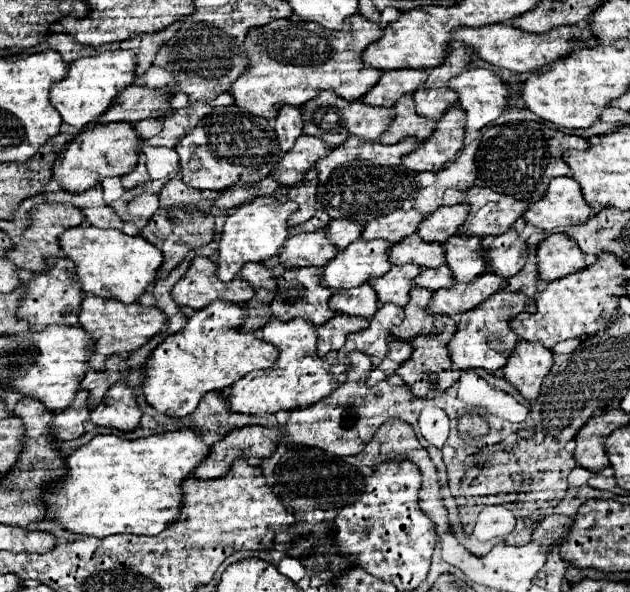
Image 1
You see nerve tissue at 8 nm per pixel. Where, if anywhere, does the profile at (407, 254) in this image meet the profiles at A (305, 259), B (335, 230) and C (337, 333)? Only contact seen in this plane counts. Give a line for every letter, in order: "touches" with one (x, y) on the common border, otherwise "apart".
A: apart
B: apart
C: apart

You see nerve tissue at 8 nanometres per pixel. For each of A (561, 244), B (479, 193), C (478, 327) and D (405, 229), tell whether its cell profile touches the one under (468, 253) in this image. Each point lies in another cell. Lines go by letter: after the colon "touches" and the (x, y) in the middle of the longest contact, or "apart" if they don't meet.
A: apart
B: touches (469, 236)
C: apart
D: apart

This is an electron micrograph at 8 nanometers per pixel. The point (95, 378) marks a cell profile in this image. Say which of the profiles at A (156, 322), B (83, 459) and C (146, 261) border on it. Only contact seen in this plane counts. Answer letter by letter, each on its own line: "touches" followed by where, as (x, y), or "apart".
A: touches (105, 360)
B: apart
C: apart

